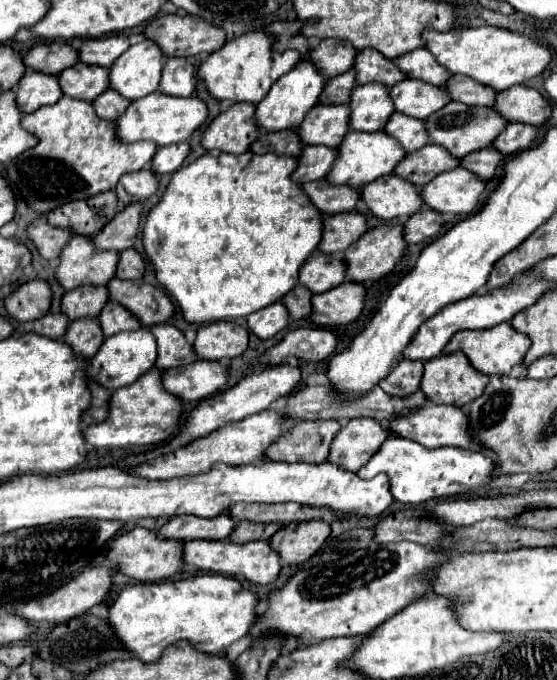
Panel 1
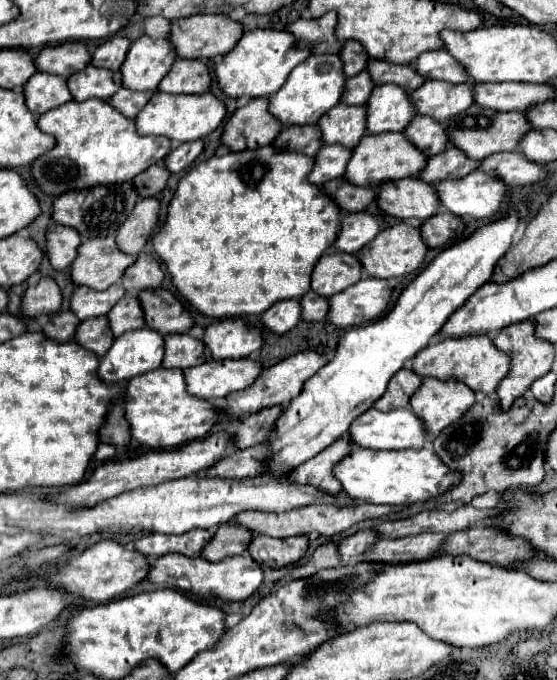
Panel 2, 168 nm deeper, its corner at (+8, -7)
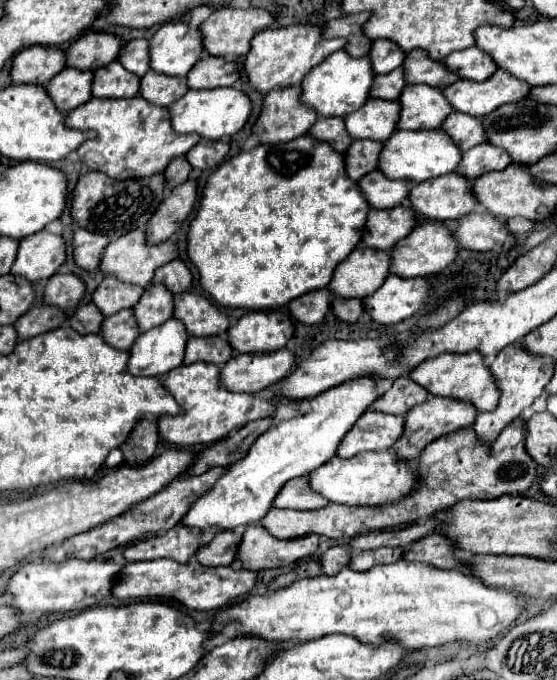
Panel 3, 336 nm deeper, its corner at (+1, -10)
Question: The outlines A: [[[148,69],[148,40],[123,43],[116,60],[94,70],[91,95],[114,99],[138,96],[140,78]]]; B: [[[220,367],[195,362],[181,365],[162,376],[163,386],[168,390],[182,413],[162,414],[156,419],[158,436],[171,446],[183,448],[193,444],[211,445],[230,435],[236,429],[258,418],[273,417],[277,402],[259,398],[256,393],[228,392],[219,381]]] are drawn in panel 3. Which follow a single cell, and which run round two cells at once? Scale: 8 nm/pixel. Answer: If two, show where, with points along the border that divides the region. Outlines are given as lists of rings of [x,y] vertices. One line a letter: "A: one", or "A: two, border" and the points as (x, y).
A: two, border (116, 58), (124, 69), (131, 71), (139, 79)
B: one

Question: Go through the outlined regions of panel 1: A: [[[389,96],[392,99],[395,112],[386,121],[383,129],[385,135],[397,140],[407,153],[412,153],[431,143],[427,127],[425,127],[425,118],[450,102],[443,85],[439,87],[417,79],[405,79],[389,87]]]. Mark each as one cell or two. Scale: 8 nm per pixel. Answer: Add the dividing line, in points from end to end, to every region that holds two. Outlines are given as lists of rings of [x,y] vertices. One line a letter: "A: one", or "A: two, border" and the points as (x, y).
A: two, border (395, 112), (399, 111), (412, 117), (424, 119)

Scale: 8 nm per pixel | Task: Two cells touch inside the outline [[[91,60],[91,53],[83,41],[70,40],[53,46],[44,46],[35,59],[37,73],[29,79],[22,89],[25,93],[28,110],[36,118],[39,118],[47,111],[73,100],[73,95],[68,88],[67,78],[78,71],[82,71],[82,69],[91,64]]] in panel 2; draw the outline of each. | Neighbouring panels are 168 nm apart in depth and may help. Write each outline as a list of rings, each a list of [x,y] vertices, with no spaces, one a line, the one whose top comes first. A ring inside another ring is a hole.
[[[83,41],[44,46],[35,59],[37,72],[71,77],[91,64],[92,56]]]
[[[37,72],[29,79],[22,90],[25,93],[28,110],[36,118],[73,100],[73,95],[68,88],[67,78],[52,73]]]

